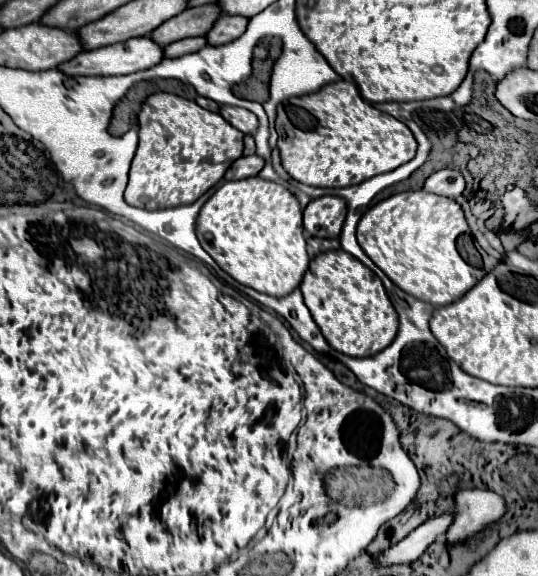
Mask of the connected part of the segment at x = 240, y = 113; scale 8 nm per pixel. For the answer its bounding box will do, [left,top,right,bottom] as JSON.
[220,106,258,134]

